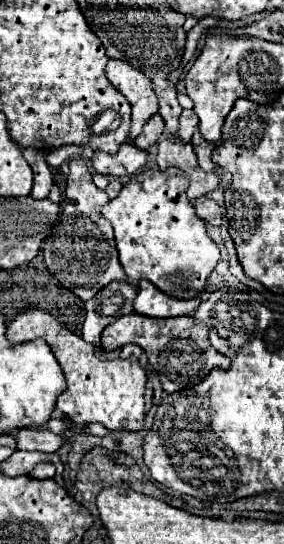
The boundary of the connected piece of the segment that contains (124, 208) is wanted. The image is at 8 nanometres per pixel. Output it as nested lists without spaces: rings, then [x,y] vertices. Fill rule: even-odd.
[[[176,169],[142,171],[134,175],[116,199],[102,207],[102,215],[112,223],[120,263],[132,283],[148,279],[168,297],[196,299],[206,291],[206,281],[214,271],[220,251],[208,237],[206,225],[198,219],[194,205],[186,197],[188,175]]]

